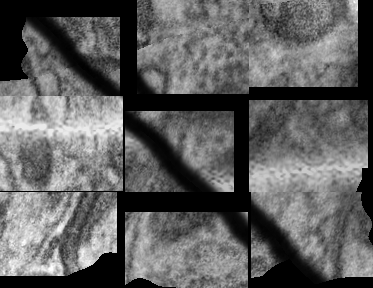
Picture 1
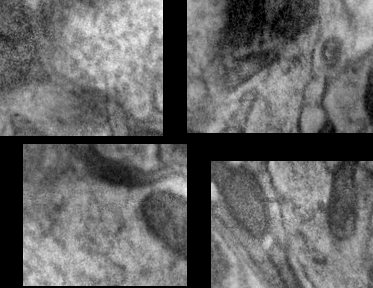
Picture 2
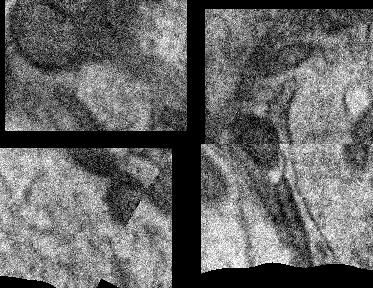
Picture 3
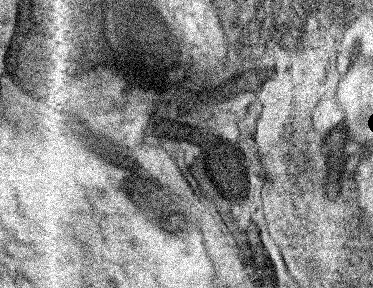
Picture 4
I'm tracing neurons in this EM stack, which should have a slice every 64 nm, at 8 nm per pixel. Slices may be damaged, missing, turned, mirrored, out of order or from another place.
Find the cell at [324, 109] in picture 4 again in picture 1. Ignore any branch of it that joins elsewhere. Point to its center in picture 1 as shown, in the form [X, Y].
[52, 99]

